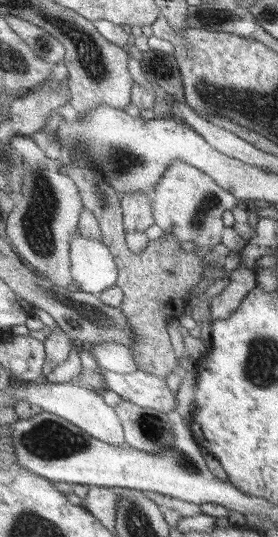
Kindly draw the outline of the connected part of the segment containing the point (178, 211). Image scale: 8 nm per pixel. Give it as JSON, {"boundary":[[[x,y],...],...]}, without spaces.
{"boundary":[[[181,160],[165,172],[153,190],[152,199],[155,224],[163,231],[173,233],[179,241],[210,248],[222,243],[226,227],[223,222],[225,210],[233,210],[240,202],[232,192],[217,184],[212,176]]]}

